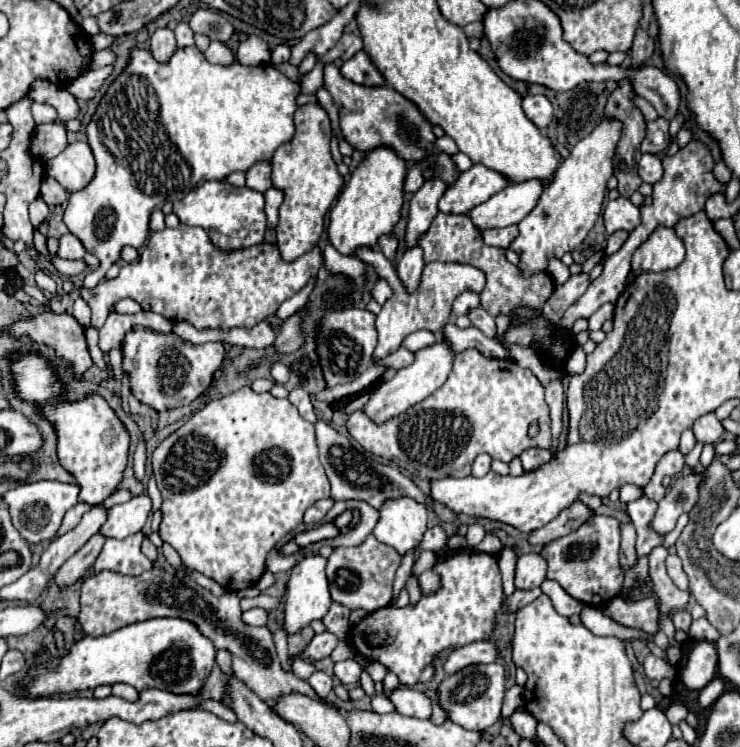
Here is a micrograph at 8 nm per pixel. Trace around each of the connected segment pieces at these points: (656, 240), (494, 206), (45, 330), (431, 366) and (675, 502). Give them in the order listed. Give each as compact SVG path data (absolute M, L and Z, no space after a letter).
M657 226L651 236L635 250L633 256L633 272L661 272L675 268L683 262L685 258L685 244L683 240L675 234L673 228Z
M537 178L509 184L487 202L475 206L469 216L479 230L519 224L537 206L543 188L543 182L539 182Z
M55 312L35 314L29 320L15 322L11 334L15 338L27 334L37 344L53 346L57 350L57 356L73 364L71 372L75 376L83 376L85 370L93 364L85 342L85 328L69 314Z
M441 338L437 340L437 344L419 350L417 358L411 366L401 368L391 380L387 380L387 382L383 382L375 388L375 392L369 396L369 400L365 402L361 412L367 414L375 424L383 424L383 422L403 414L403 410L409 410L411 406L415 406L417 402L427 398L429 394L433 394L447 380L447 376L451 372L451 366L453 366L453 356L455 354L451 352L449 344Z
M689 472L687 476L673 480L667 496L659 502L659 508L651 520L651 528L657 534L669 534L675 528L677 518L695 506L699 496L699 480L701 476L697 472Z

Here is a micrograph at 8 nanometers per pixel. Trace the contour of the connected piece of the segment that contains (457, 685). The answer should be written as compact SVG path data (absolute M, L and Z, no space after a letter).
M471 664L447 676L437 688L437 702L449 720L465 730L487 730L501 718L501 702L505 694L505 670L501 664Z

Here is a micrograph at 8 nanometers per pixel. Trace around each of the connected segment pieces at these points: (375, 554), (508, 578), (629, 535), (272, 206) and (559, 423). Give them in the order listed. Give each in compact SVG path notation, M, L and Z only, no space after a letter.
M373 534L367 536L367 540L361 546L335 548L327 558L327 566L325 566L331 598L351 610L363 608L367 612L375 612L387 606L391 602L393 580L399 562L401 562L401 554L395 548L381 544Z
M503 548L501 554L497 556L499 566L501 566L501 574L503 574L503 592L505 596L511 596L515 586L513 586L513 576L515 576L515 562L517 562L517 554L511 548Z
M621 524L619 562L625 570L635 566L635 528L633 528L633 524Z
M269 188L265 192L265 214L267 214L267 226L275 228L277 226L277 210L283 202L283 194L275 188Z
M555 378L547 384L545 388L545 400L549 404L551 410L551 436L553 436L553 444L551 444L551 454L557 456L559 450L559 434L563 430L563 404L565 404L565 394L563 394L563 382L561 378Z

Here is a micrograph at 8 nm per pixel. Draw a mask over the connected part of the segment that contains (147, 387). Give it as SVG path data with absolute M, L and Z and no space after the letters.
M131 330L123 342L123 370L129 374L133 396L157 412L191 404L213 380L225 358L221 342L195 346L177 334L161 334L153 330Z

